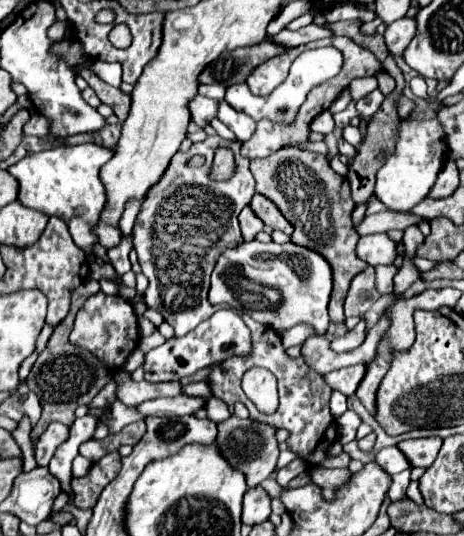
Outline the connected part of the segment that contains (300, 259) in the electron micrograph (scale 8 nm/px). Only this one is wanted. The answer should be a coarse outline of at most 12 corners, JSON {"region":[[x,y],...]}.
{"region":[[244,242],[220,254],[210,302],[274,330],[328,328],[320,254]]}

